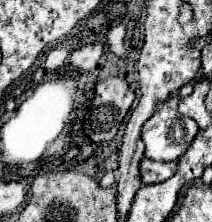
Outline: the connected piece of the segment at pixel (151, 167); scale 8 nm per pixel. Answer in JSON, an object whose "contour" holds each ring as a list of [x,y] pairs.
{"contour":[[[142,159],[140,181],[142,181],[142,185],[154,185],[154,183],[160,183],[160,181],[170,179],[170,175],[174,175],[176,169],[178,169],[178,163],[174,163],[174,161],[160,163],[160,161]]]}

